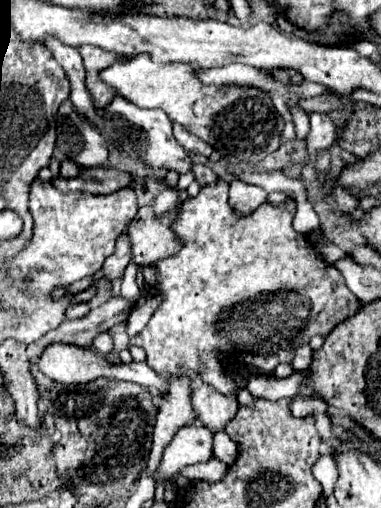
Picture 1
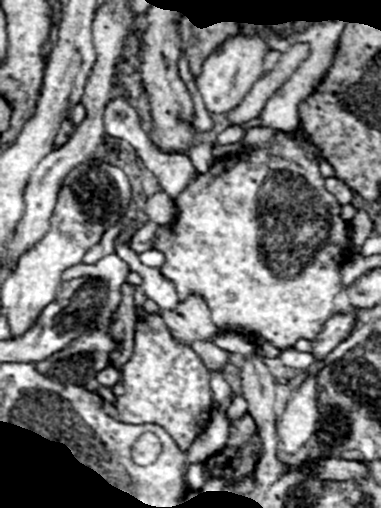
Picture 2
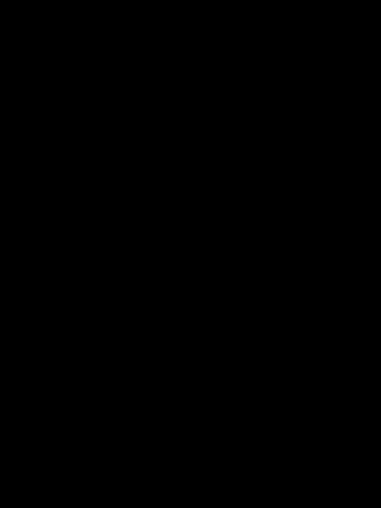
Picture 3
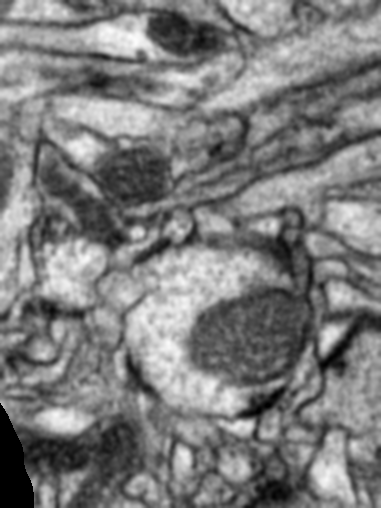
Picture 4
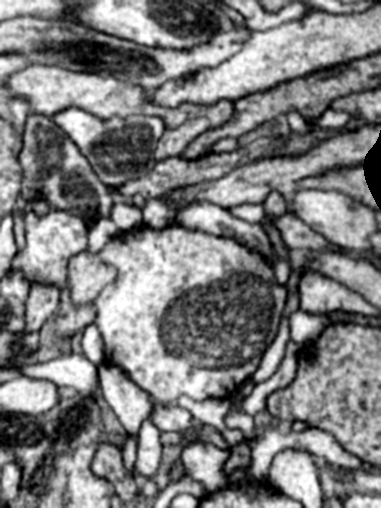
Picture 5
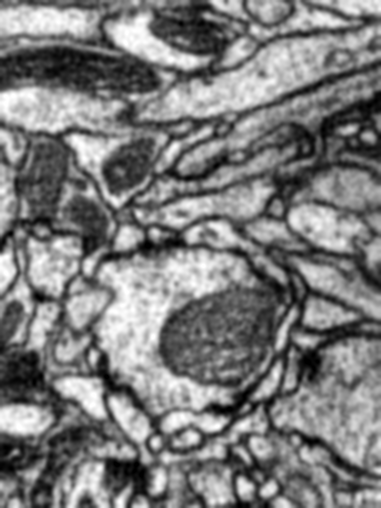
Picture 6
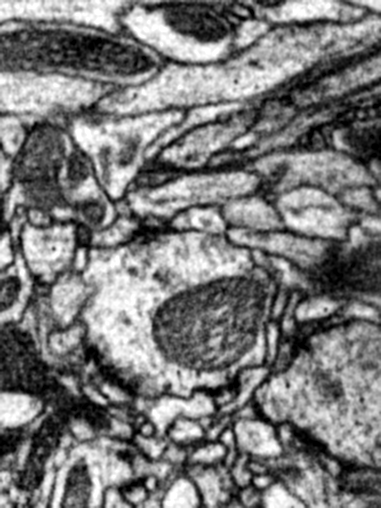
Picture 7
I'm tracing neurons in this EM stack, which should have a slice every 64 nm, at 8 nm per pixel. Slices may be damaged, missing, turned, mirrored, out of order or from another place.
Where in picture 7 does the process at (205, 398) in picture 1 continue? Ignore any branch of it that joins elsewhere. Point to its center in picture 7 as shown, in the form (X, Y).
(216, 486)

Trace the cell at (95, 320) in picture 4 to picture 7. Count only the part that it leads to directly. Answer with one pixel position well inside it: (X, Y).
(62, 342)

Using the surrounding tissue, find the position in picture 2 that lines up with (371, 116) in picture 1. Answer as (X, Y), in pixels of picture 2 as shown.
(114, 68)

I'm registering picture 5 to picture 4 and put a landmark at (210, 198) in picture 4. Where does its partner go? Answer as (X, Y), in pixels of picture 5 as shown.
(195, 180)

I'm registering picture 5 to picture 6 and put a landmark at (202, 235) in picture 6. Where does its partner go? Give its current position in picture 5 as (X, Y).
(199, 221)

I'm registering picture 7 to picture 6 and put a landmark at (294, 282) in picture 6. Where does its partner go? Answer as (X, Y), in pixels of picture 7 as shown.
(290, 269)

